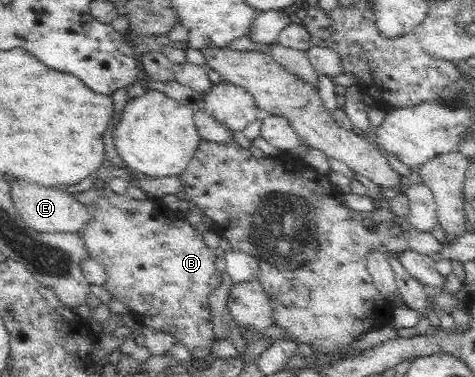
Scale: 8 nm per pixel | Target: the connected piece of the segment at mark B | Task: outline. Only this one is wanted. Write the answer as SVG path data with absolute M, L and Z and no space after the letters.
M91 187L86 192L78 192L76 194L68 193L68 195L74 197L76 201L83 204L90 213L90 220L84 228L81 228L76 235L82 239L88 256L100 263L106 271L106 282L102 284L102 287L106 292L110 294L110 298L119 300L122 304L128 307L128 311L133 315L134 319L143 327L150 328L152 331L163 332L174 337L175 342L182 344L187 348L191 359L204 358L211 350L213 333L211 324L211 315L209 312L209 296L215 288L218 288L222 284L222 278L220 277L220 271L216 269L216 254L215 250L206 245L202 232L196 230L194 225L185 218L185 212L174 211L165 205L160 199L148 198L146 200L136 200L130 196L130 193L116 194L109 187L95 188Z

